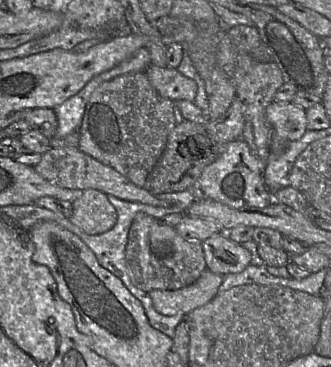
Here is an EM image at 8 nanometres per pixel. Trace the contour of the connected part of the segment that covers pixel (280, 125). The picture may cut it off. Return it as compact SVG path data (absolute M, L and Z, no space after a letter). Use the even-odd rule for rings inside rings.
M272 102L266 108L271 128L288 141L300 139L307 131L306 110L293 102Z

